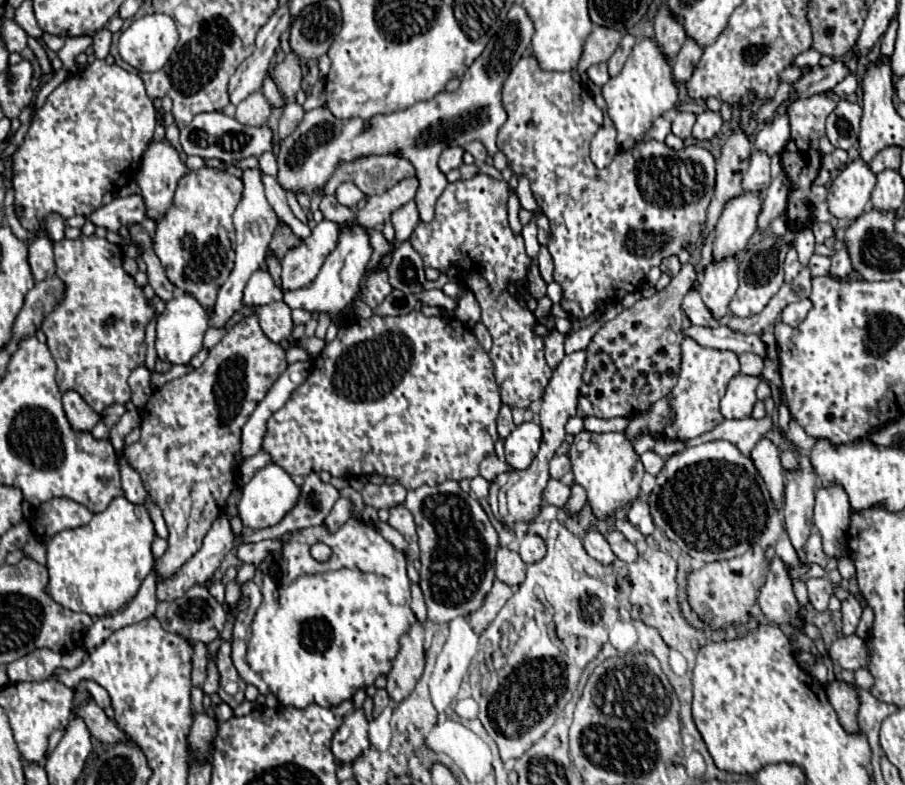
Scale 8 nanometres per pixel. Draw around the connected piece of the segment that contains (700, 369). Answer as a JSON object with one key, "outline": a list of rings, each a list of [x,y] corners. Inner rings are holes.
{"outline":[[[683,340],[683,360],[681,360],[681,374],[677,386],[671,390],[671,408],[675,414],[673,426],[665,430],[665,436],[669,438],[697,438],[709,430],[713,430],[717,424],[721,424],[723,416],[719,412],[719,400],[723,398],[729,380],[739,374],[739,360],[733,352],[721,352],[711,348],[701,348],[699,344],[693,344],[693,340]]]}

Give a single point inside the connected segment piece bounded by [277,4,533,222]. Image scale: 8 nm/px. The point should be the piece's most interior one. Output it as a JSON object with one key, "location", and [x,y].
{"location":[307,158]}

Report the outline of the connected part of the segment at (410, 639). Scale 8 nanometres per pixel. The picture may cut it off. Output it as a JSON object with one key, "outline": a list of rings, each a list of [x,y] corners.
{"outline":[[[413,624],[411,630],[401,640],[401,650],[393,662],[393,670],[387,674],[387,694],[393,702],[407,698],[419,676],[423,674],[425,652],[423,652],[423,626]]]}

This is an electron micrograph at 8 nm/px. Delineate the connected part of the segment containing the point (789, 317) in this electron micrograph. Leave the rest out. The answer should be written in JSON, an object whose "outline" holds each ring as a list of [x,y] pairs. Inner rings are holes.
{"outline":[[[801,300],[801,302],[795,302],[795,304],[787,304],[781,312],[781,320],[789,326],[797,326],[801,324],[801,320],[805,320],[807,312],[811,308],[811,302],[809,300]]]}

